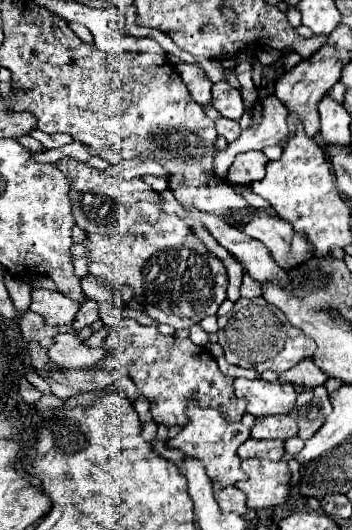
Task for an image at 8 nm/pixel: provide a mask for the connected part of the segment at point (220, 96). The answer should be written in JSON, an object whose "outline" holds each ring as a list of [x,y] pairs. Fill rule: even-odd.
{"outline":[[[216,82],[212,86],[212,106],[230,120],[240,120],[244,114],[244,104],[240,92],[232,88],[228,82]]]}

